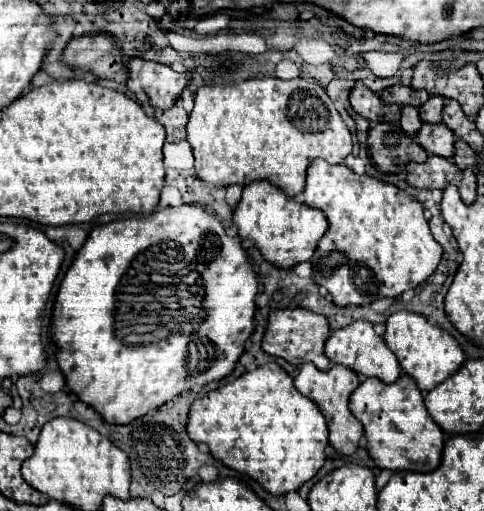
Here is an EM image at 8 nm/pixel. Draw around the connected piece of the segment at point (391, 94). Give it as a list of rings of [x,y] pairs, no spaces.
[[[392,86],[392,88],[384,90],[380,98],[384,100],[384,104],[396,104],[396,106],[414,106],[414,108],[420,108],[430,96],[428,96],[428,92],[414,90],[414,88],[410,88],[410,86]]]

